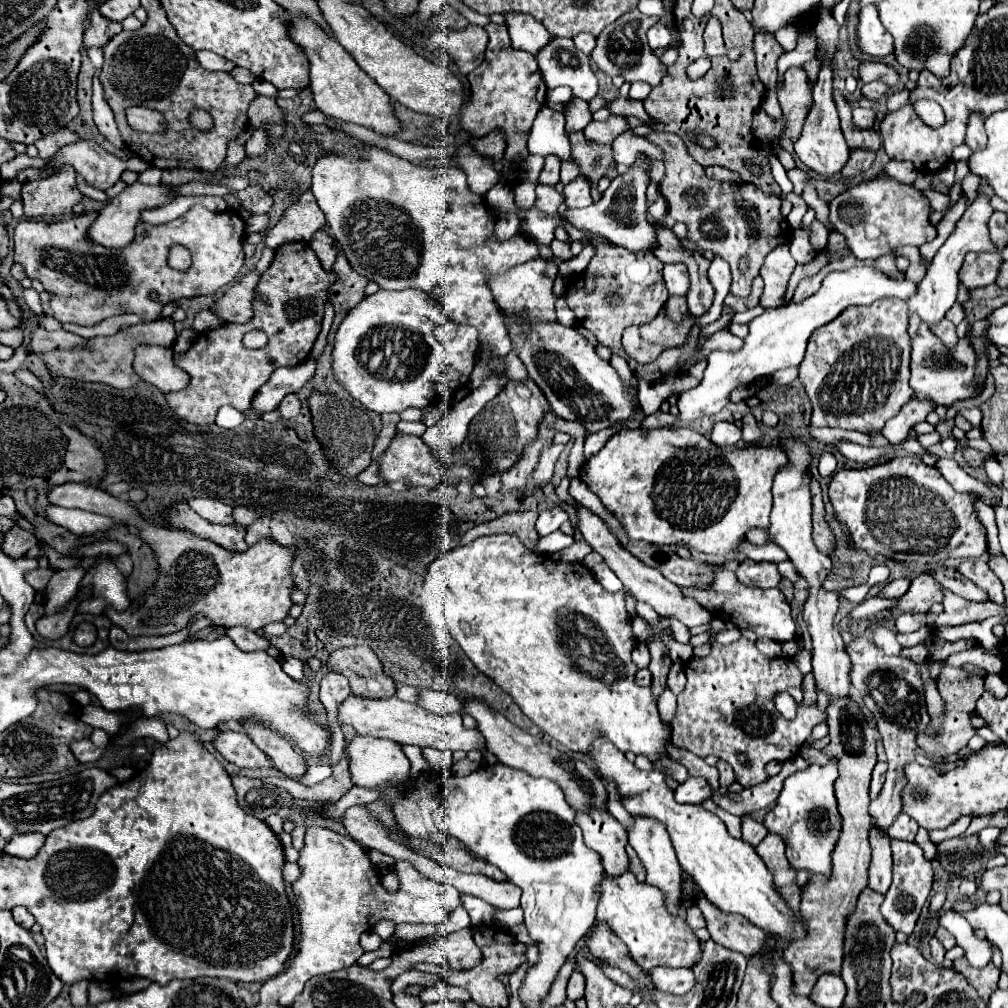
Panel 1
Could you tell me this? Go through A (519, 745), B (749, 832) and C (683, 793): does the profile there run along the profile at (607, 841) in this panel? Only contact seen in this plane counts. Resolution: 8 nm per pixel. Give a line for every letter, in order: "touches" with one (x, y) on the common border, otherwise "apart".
A: touches (591, 810)
B: apart
C: apart

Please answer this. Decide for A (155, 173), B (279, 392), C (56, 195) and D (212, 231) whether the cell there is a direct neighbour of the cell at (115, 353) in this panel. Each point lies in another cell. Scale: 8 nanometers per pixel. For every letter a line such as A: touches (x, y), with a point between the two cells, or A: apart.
A: apart
B: apart
C: apart
D: touches (153, 321)

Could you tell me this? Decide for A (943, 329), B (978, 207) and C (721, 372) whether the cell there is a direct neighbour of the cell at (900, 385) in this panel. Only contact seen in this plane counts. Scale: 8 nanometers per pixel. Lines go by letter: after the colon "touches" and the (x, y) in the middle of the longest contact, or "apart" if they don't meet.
A: apart
B: touches (907, 307)
C: touches (841, 313)

